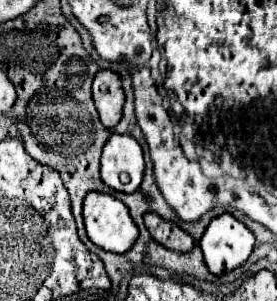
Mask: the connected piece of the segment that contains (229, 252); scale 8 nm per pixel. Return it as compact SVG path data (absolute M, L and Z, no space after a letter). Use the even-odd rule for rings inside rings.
M231 213L211 219L201 239L205 263L213 275L233 271L247 261L255 245L253 233Z

